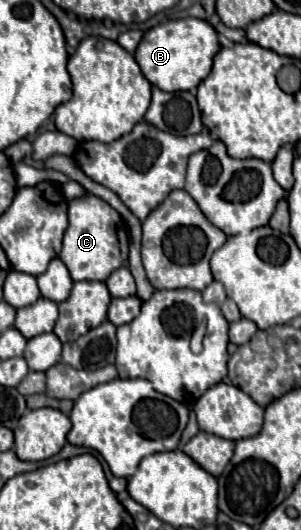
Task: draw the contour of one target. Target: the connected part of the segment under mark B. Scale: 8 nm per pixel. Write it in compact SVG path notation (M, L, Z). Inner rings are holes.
M196 17L172 19L168 23L160 23L160 25L152 27L150 31L146 31L142 41L140 39L142 39L142 31L140 29L130 29L130 31L124 31L118 37L118 43L130 53L136 51L134 57L136 57L144 77L154 87L160 87L162 91L190 91L190 89L196 89L198 83L210 73L212 59L214 59L216 51L220 49L218 33L214 31L214 27L208 21L196 19Z

